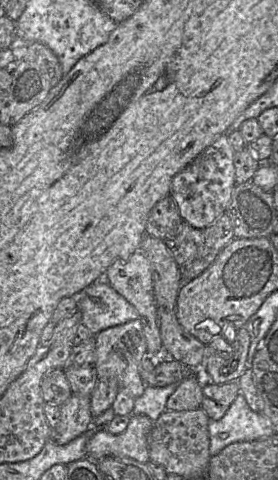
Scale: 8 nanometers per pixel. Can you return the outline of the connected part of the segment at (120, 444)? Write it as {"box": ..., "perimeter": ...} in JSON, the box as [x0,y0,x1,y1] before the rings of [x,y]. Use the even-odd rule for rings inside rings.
{"box":[87,415,153,463],"perimeter":[[[145,415],[130,416],[126,430],[112,435],[105,429],[96,430],[88,440],[87,457],[99,461],[106,456],[128,457],[140,463],[149,461],[149,434],[153,421]]]}

